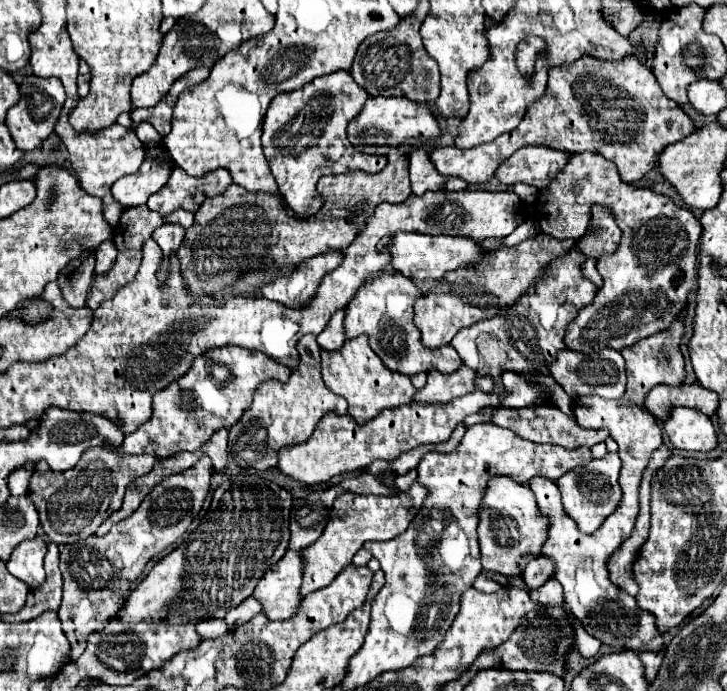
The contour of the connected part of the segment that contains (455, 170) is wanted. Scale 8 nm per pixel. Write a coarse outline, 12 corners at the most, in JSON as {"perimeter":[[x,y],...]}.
{"perimeter":[[634,57],[550,69],[522,123],[434,147],[486,183],[522,145],[598,153],[632,183],[696,131]]}

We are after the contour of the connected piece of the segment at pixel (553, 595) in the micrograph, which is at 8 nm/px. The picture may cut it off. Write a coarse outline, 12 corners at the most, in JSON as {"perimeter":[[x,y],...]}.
{"perimeter":[[546,581],[536,593],[542,607],[564,607],[562,585]]}

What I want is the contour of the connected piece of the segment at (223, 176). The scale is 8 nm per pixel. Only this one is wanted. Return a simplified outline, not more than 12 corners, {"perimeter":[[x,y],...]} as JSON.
{"perimeter":[[174,167],[148,199],[158,213],[196,213],[204,199],[232,185],[226,169],[190,177]]}

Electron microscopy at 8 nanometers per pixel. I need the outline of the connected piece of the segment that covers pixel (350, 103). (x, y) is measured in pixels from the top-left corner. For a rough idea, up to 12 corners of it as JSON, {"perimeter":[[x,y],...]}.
{"perimeter":[[348,71],[272,99],[262,149],[298,215],[322,207],[316,181],[378,173],[346,125],[366,89]]}

